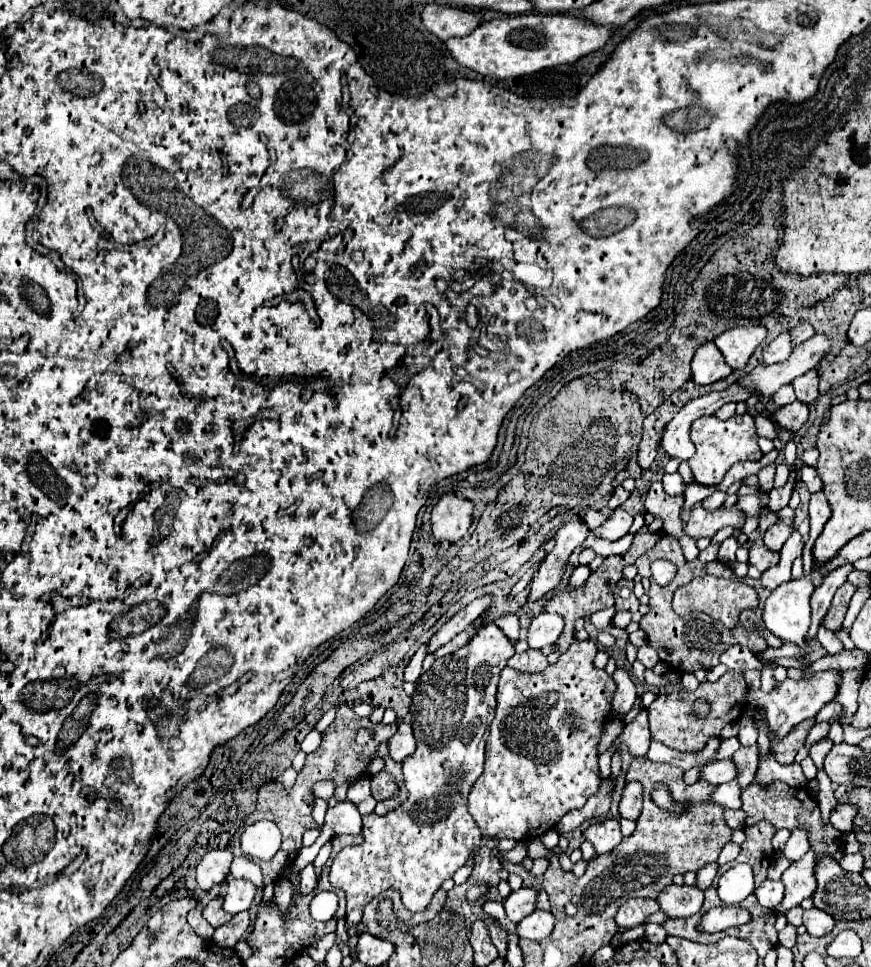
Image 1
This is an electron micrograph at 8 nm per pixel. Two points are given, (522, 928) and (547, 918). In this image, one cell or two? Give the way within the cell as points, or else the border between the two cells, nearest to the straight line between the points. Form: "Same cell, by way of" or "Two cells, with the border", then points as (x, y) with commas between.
Same cell, by way of (534, 921)

